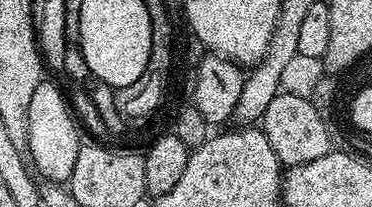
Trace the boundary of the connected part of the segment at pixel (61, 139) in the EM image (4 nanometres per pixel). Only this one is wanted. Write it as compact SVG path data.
M49 81L40 82L30 100L26 148L31 164L37 167L35 167L37 174L43 180L67 184L74 173L74 160L78 158L81 142L82 131L66 95L64 97L63 93Z

